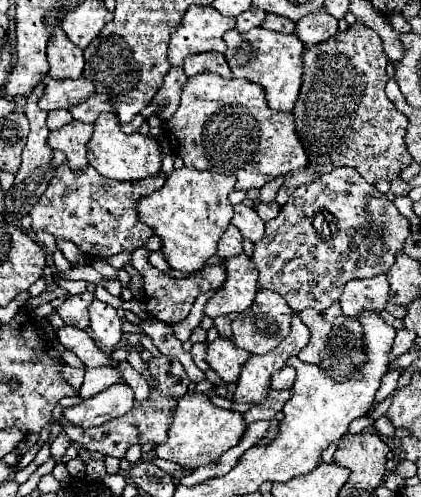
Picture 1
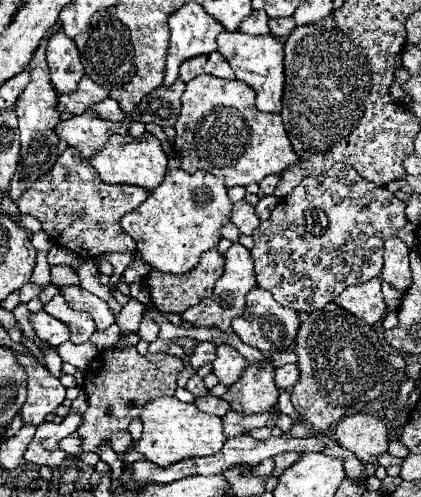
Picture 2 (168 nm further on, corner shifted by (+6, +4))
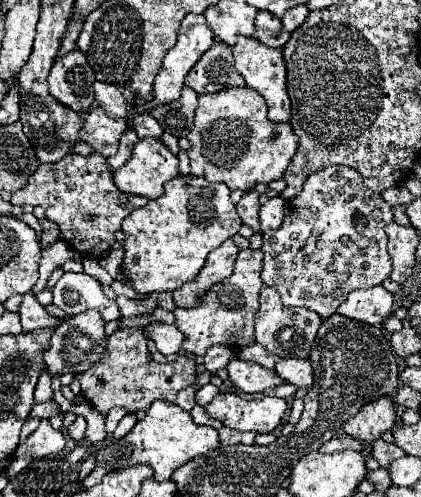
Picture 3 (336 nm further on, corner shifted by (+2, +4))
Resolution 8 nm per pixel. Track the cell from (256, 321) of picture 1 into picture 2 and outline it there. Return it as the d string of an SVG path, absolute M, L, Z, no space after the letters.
M255 286L249 294L247 294L247 306L245 312L233 320L233 330L235 334L249 346L259 348L261 352L289 352L295 346L295 338L297 338L297 330L301 326L299 314L283 308L279 302L273 300L271 292L265 288Z

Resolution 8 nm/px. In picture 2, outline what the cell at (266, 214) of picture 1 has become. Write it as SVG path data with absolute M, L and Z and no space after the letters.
M263 196L255 206L255 212L257 212L259 220L269 220L269 216L271 216L273 208L277 206L277 202L279 202L279 198L275 198L275 196Z

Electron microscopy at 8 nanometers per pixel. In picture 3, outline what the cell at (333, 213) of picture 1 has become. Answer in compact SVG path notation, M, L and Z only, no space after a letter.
M329 166L311 174L301 194L287 200L283 224L277 230L263 234L263 270L261 280L281 294L285 306L303 306L329 318L337 306L357 288L373 288L381 284L391 272L391 258L387 254L385 226L393 222L393 206L381 194L365 188L359 172L351 166Z

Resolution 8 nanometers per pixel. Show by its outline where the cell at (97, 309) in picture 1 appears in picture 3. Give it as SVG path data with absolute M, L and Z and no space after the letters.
M65 272L53 288L53 304L65 310L65 314L69 316L81 314L85 310L97 310L101 312L105 322L113 322L121 318L115 300L109 300L103 294L101 284L87 274Z

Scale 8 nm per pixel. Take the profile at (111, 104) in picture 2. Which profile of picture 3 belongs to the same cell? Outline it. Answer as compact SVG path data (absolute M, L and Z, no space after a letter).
M137 114L133 118L133 130L137 132L139 138L147 138L147 136L153 136L153 138L161 138L163 130L161 126L157 124L155 118L151 118L149 114Z

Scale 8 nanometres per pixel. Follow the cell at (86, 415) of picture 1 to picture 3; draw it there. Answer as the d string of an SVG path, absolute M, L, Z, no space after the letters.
M47 418L41 420L39 428L29 436L25 444L19 444L17 452L13 454L13 460L7 468L7 476L19 474L31 460L45 458L51 454L59 454L65 448L67 440L61 430L55 430Z

